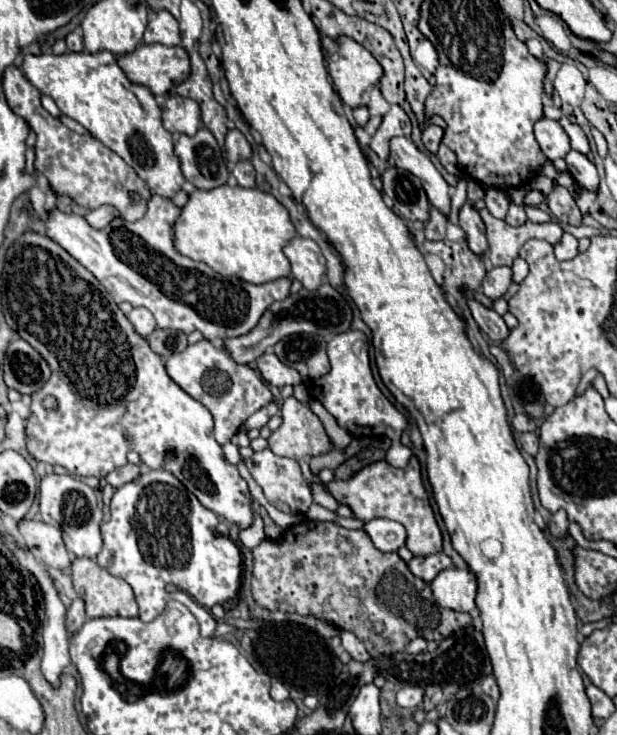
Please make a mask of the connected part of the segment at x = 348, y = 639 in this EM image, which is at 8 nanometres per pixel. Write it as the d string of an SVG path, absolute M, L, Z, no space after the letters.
M342 631L340 639L342 639L342 647L344 647L356 661L360 661L360 663L368 663L368 661L372 661L370 653L368 653L366 647L356 639L354 633L350 633L350 631Z

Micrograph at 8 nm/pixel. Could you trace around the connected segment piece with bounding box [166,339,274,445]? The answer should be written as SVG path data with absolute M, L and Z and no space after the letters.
M206 339L188 345L188 349L182 353L168 357L166 371L190 397L200 401L212 413L214 437L220 445L228 443L252 413L274 401L270 387L264 385L254 369L236 363L226 347L218 347Z

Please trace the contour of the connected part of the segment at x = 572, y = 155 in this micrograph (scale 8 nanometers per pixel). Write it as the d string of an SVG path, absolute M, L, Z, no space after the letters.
M570 149L566 155L566 163L568 163L568 171L570 175L586 189L596 191L598 189L598 171L594 167L594 163L588 161L586 155L582 155L576 149Z

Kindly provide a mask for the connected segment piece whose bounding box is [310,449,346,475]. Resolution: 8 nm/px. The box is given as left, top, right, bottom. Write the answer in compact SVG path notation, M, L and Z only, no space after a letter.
M332 449L324 455L318 455L318 457L312 457L310 459L310 469L312 473L316 475L320 469L336 469L342 461L346 461L344 457L344 451L338 451L338 449Z

